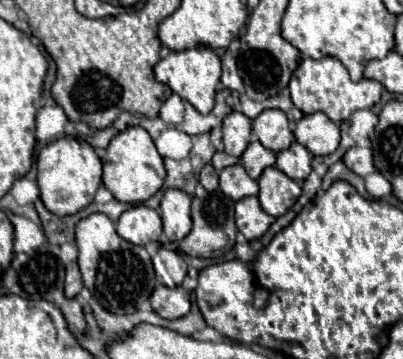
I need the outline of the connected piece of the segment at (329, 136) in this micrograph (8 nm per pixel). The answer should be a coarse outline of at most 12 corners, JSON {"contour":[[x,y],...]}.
{"contour":[[323,112],[303,116],[293,130],[311,154],[339,146],[339,126]]}

